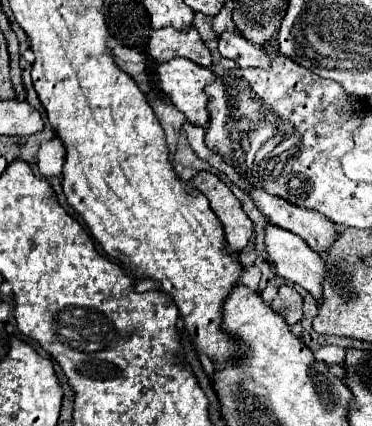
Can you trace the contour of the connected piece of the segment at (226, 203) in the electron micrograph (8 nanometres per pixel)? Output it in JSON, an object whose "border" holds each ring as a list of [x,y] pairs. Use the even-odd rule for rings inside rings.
{"border":[[[198,172],[198,176],[188,182],[188,186],[208,198],[212,212],[224,226],[226,250],[230,254],[242,252],[252,236],[252,220],[246,216],[232,190],[210,172]]]}

